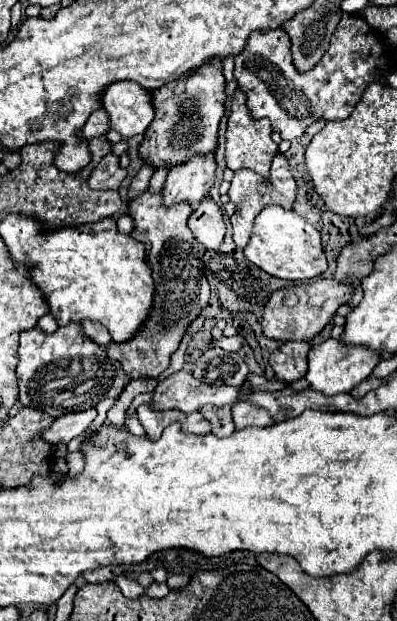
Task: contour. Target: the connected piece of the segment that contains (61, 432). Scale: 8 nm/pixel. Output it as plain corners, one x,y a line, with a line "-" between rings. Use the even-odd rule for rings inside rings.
97,407
77,411
77,413
65,413
53,421
53,425
43,433
45,441
51,441
51,445
67,445
73,437
81,435
91,421
97,417

